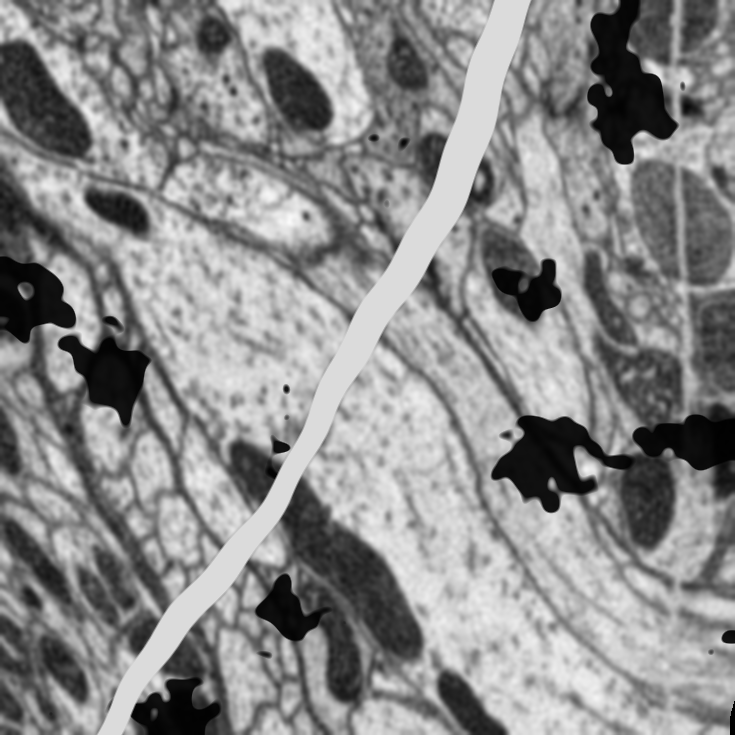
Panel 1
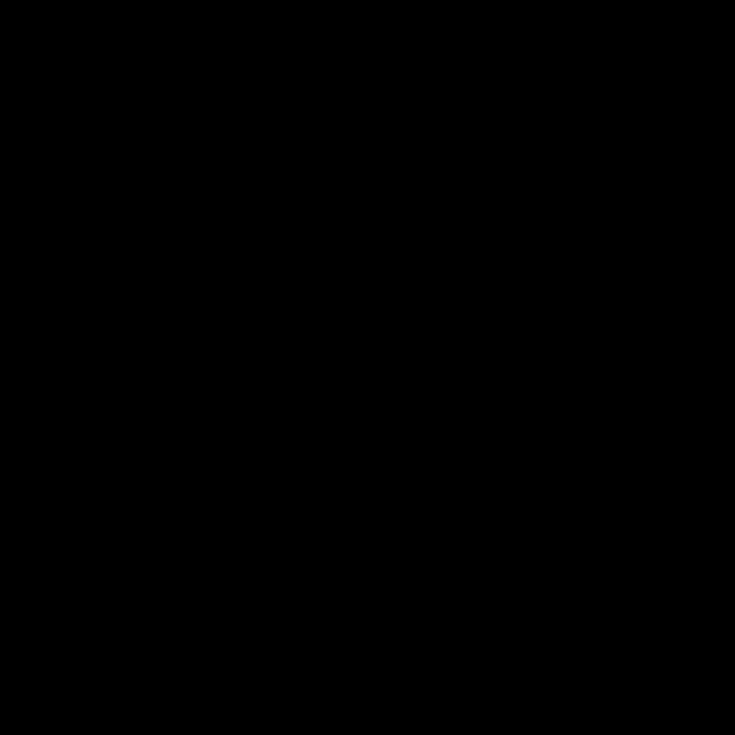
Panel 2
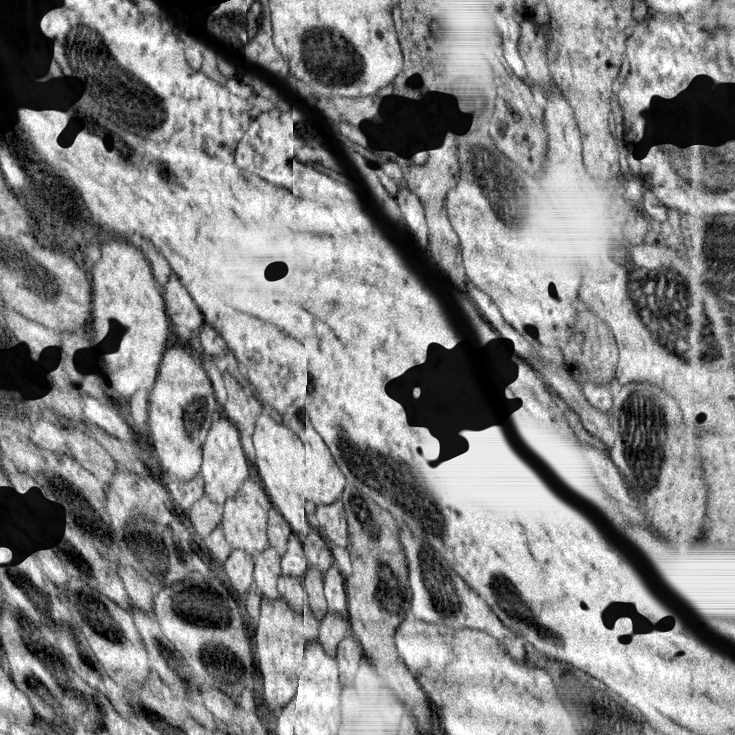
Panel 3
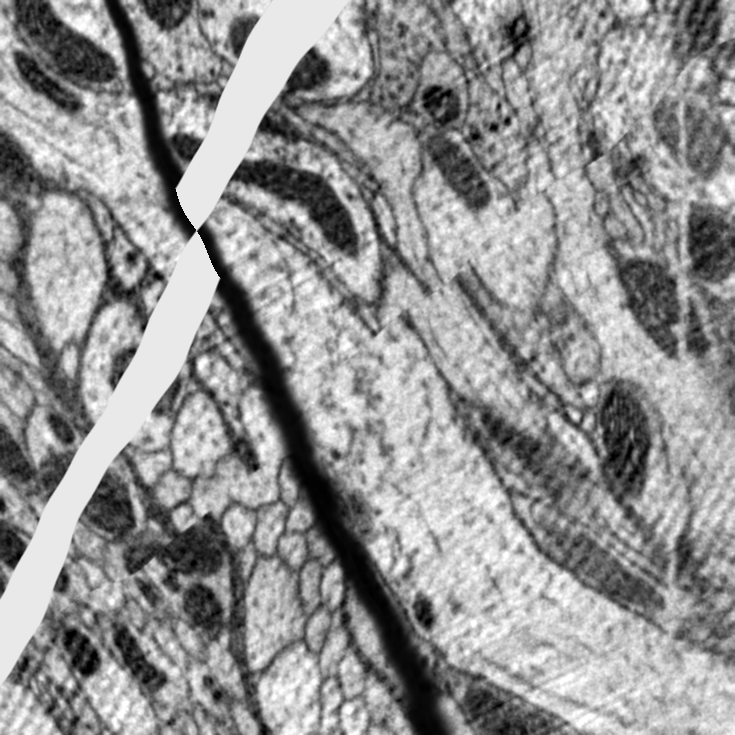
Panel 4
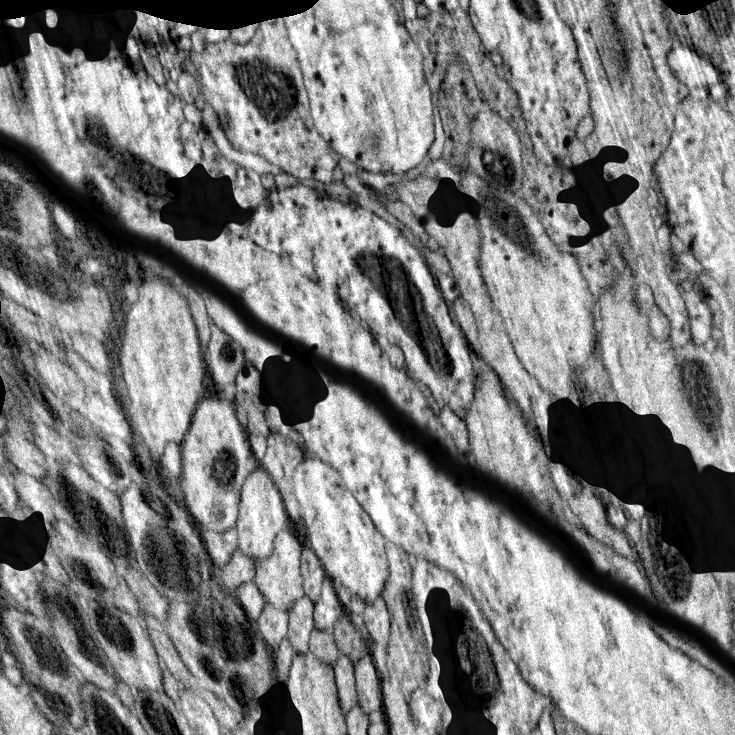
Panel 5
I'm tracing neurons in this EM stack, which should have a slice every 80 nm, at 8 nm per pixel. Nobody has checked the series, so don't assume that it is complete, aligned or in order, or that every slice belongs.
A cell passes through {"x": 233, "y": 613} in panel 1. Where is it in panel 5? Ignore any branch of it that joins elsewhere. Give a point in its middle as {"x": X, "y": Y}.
{"x": 302, "y": 615}

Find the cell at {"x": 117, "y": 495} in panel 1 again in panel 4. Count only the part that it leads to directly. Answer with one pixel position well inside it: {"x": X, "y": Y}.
{"x": 149, "y": 465}

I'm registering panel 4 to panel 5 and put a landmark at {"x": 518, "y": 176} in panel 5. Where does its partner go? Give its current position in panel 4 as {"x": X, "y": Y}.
{"x": 456, "y": 107}

